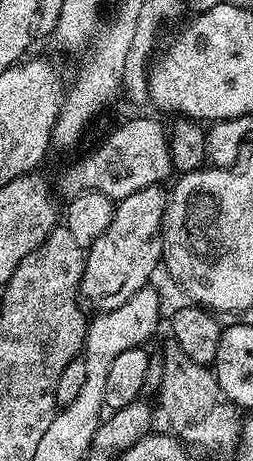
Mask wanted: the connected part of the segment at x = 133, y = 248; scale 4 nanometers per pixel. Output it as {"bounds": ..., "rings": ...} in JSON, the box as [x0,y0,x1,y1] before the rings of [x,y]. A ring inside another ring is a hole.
{"bounds":[79,185,168,303],"rings":[[[162,185],[141,188],[133,196],[118,199],[115,215],[103,236],[89,247],[83,263],[79,292],[84,303],[124,302],[133,292],[150,283],[150,273],[161,266],[163,257],[163,213],[168,191]]]}

